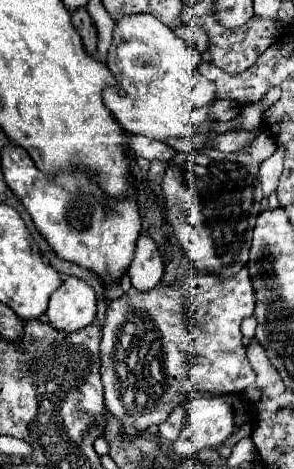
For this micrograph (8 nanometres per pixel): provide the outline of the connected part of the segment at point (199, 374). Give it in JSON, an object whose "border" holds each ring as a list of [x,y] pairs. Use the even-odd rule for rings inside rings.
{"border":[[[242,269],[232,279],[186,275],[180,283],[172,287],[154,287],[148,293],[138,293],[130,289],[120,299],[112,301],[106,311],[106,323],[102,327],[100,343],[100,373],[104,383],[104,401],[110,413],[114,413],[124,427],[136,427],[146,431],[150,425],[160,425],[168,419],[170,411],[186,401],[188,391],[208,391],[208,393],[234,393],[244,391],[256,381],[256,373],[246,359],[246,349],[242,345],[240,323],[254,311],[254,289],[250,285],[248,269]],[[194,297],[196,307],[196,327],[190,327],[184,315],[186,301]]]}

